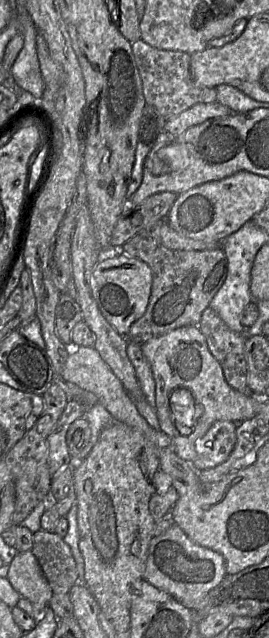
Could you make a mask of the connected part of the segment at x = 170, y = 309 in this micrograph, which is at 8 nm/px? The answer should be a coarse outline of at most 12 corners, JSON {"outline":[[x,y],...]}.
{"outline":[[160,224],[119,250],[152,271],[141,345],[198,327],[228,275],[222,248],[170,250]]}

